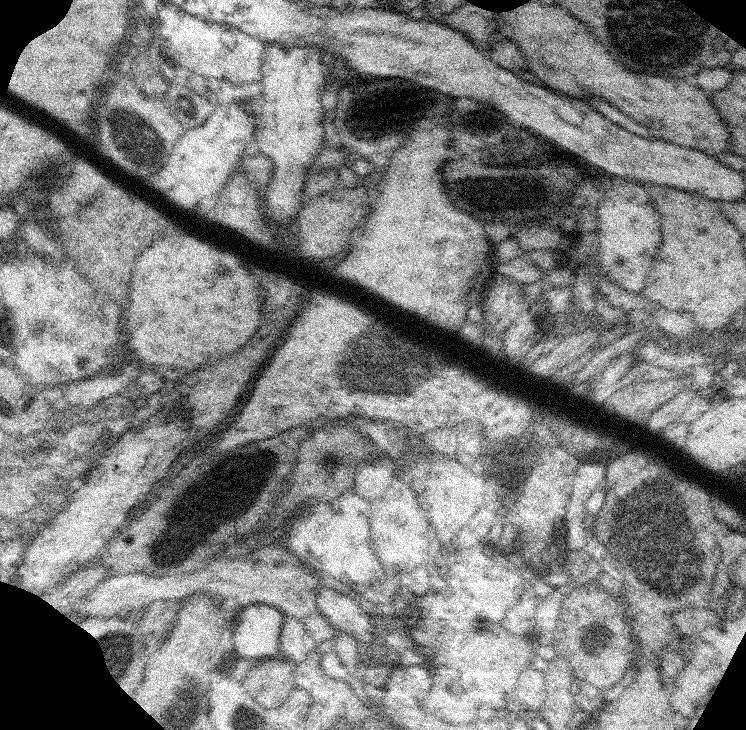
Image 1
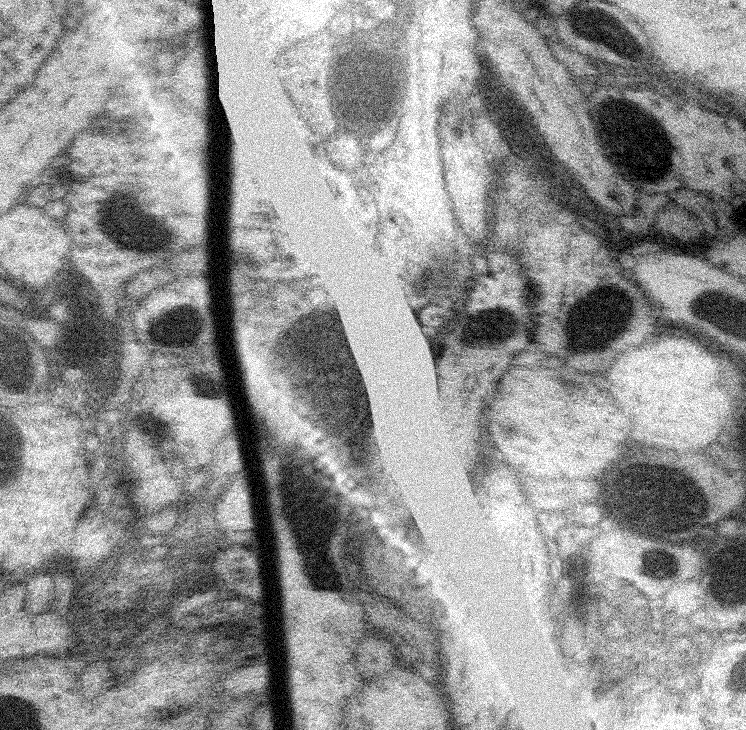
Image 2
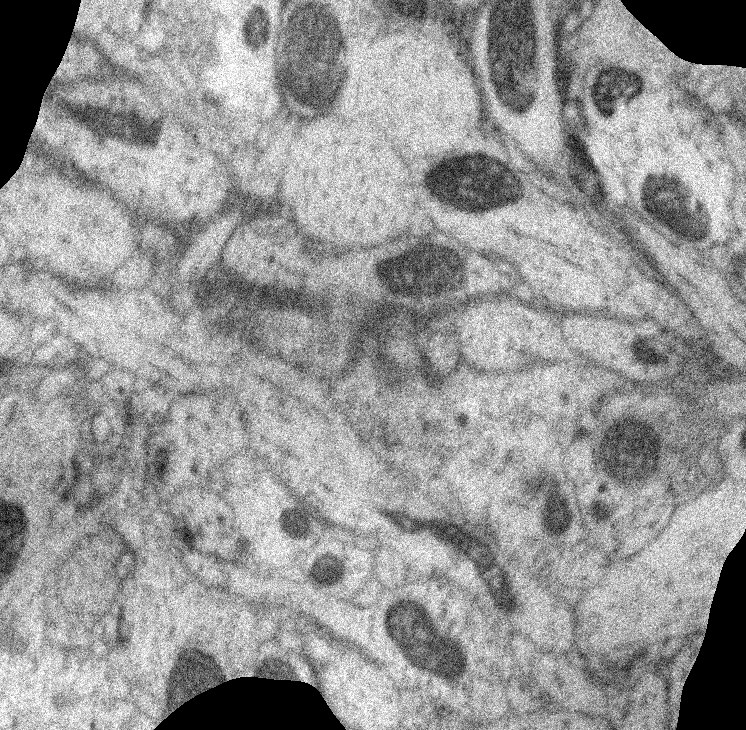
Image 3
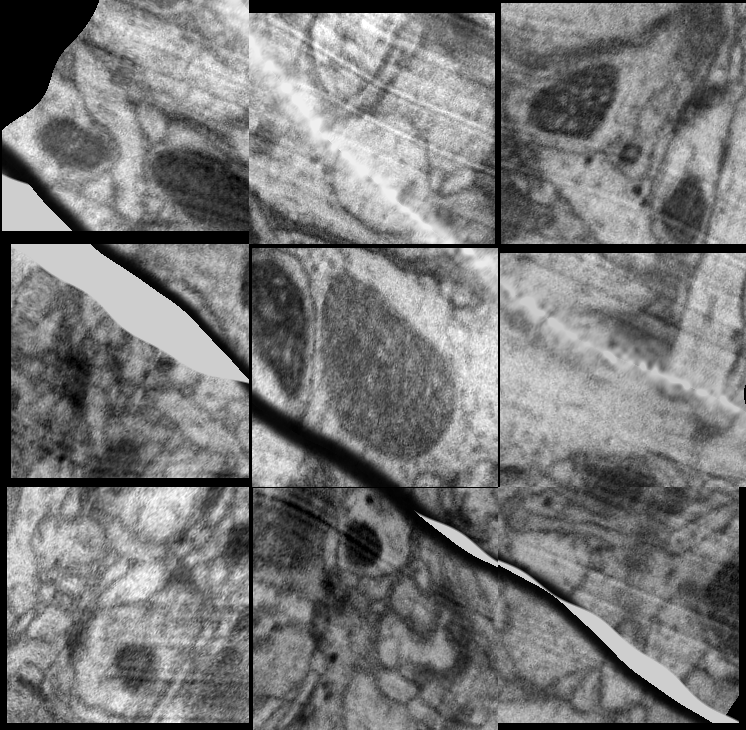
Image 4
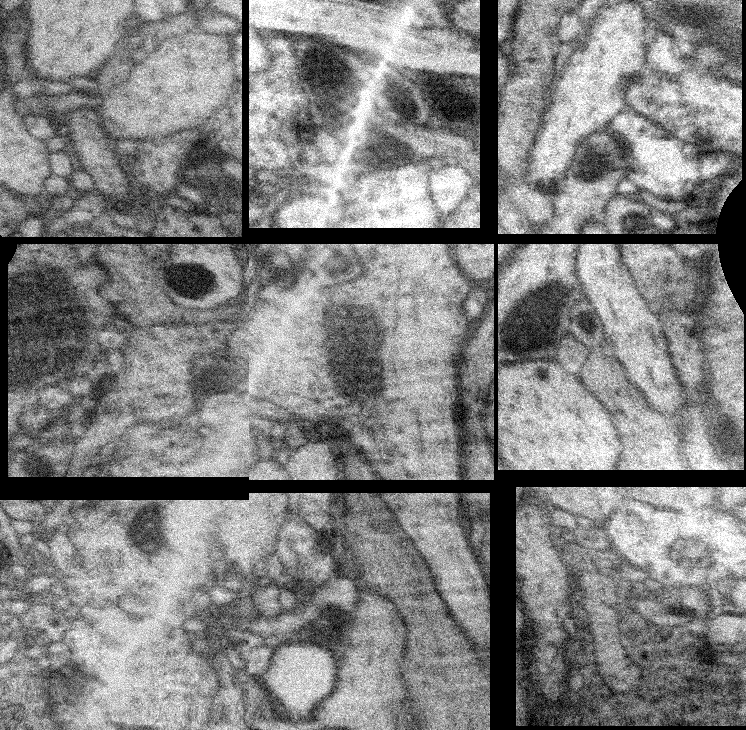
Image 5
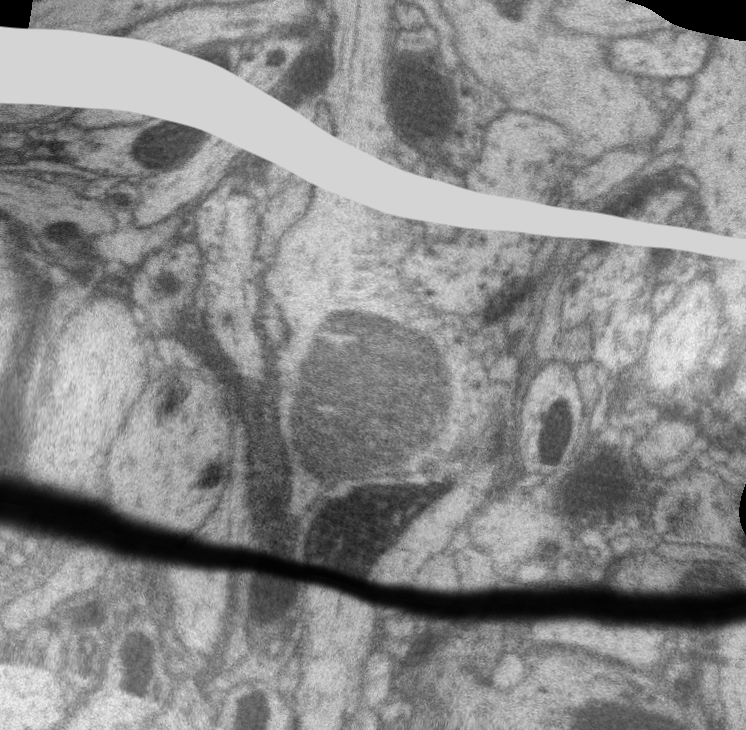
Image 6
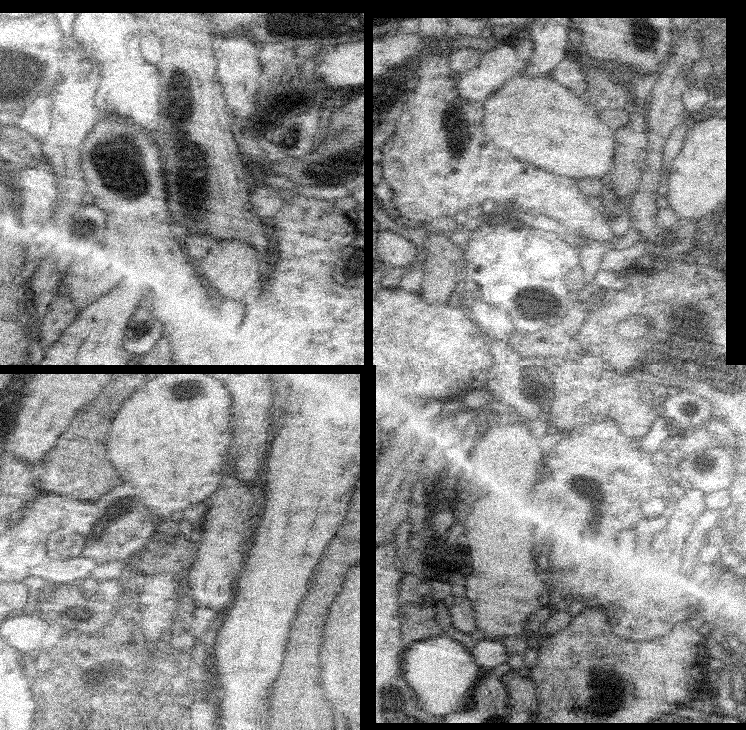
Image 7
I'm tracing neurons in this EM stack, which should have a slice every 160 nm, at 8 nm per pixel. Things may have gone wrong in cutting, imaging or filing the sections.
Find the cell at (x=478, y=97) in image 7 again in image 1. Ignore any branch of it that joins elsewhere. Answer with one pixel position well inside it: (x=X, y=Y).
(x=629, y=231)

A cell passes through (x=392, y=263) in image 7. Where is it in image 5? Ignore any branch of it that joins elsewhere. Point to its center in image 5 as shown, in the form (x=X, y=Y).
(x=303, y=212)

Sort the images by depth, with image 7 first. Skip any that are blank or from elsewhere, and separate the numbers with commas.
7, 5, 1, 4, 6, 2, 3

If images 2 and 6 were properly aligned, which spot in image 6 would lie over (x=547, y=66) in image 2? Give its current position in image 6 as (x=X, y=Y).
(x=283, y=25)

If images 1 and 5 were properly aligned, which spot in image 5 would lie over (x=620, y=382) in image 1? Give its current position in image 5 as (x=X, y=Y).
(x=157, y=186)

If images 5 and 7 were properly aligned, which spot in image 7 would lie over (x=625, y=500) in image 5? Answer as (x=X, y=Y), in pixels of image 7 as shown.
(x=126, y=489)

